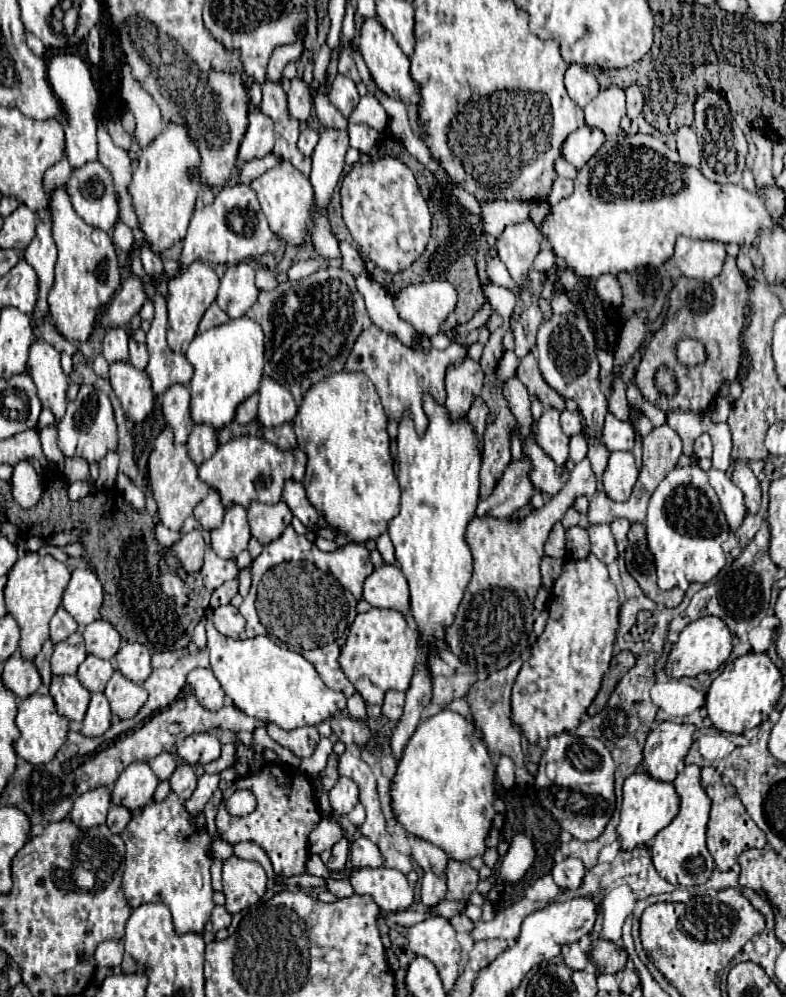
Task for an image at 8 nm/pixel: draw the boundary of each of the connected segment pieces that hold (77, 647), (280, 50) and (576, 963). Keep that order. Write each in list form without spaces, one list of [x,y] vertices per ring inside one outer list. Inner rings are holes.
[[[77,630],[67,640],[55,644],[55,652],[51,656],[51,670],[57,676],[75,674],[85,656],[87,656],[85,640],[81,638],[81,630]]]
[[[299,30],[299,38],[293,44],[287,46],[277,46],[273,50],[269,66],[267,66],[267,78],[273,82],[281,80],[281,72],[289,62],[297,62],[305,50],[305,30]]]
[[[577,944],[563,946],[561,954],[563,954],[565,964],[567,964],[571,970],[583,970],[583,968],[587,966],[587,954],[585,954]]]

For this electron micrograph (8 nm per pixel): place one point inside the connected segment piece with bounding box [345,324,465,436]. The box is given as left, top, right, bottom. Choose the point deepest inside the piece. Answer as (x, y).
(401, 374)

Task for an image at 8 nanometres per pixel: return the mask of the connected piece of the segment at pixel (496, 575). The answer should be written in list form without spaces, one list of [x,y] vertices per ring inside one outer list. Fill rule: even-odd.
[[[588,458],[571,472],[571,480],[551,496],[543,508],[533,510],[525,518],[473,518],[467,524],[467,544],[473,552],[473,576],[465,588],[457,618],[447,630],[449,650],[477,674],[493,674],[521,656],[533,630],[533,600],[541,586],[539,564],[543,544],[551,528],[565,516],[577,496],[593,496],[597,492],[595,474]]]

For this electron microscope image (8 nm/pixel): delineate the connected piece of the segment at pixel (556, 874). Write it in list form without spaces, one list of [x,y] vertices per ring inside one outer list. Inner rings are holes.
[[[565,858],[553,866],[551,874],[561,890],[579,890],[585,880],[585,866],[577,858]]]

